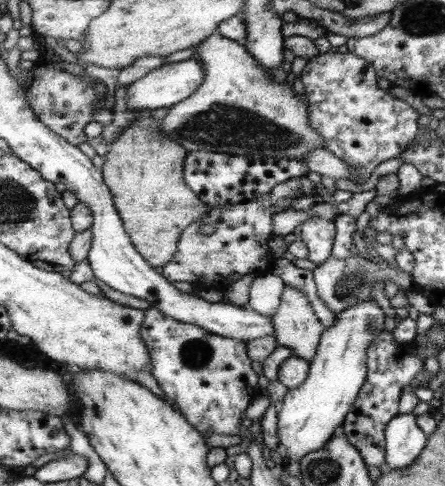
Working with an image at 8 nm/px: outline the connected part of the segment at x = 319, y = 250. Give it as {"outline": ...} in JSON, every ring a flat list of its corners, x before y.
{"outline":[[311,215,300,226,300,241,308,249,309,261,321,265,333,254,334,240,337,234,337,225,331,219]]}

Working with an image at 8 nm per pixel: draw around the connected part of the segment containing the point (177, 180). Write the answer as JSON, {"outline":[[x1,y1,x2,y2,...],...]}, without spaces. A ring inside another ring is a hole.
{"outline":[[136,112,132,126,126,127,124,134,108,145,101,168,126,232,132,237,138,253,154,267,169,263,177,254,185,228,213,209,185,181,187,155,177,141,158,132,158,122,152,118,152,112]]}

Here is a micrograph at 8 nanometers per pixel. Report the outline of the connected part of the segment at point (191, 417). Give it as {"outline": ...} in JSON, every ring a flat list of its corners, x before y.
{"outline":[[150,306,145,310,145,322,141,326,141,335,149,347,153,369,151,374,156,378,163,393,176,402,185,419,209,437,213,432,218,434,238,435,241,427,241,416,244,408,250,406,254,396,258,394,258,374,252,368,247,353,245,340,233,337,218,336,199,325,188,324,166,316,161,309]]}

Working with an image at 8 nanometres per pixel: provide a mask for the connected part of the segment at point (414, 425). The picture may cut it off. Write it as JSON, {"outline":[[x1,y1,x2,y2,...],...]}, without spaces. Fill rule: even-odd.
{"outline":[[398,413,385,428,385,459,386,469,409,467,422,449,426,446,428,435,418,426,417,416,413,413]]}

